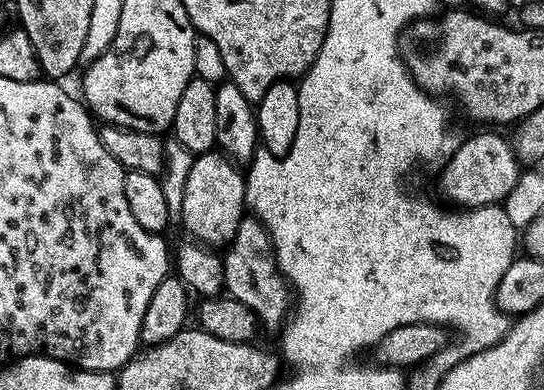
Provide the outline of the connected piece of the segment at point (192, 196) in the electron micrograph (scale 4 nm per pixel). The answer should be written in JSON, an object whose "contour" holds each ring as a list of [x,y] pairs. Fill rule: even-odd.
{"contour":[[[215,149],[194,155],[184,188],[184,203],[180,223],[186,226],[187,236],[207,247],[222,249],[236,237],[236,229],[247,214],[246,176],[234,160]]]}

